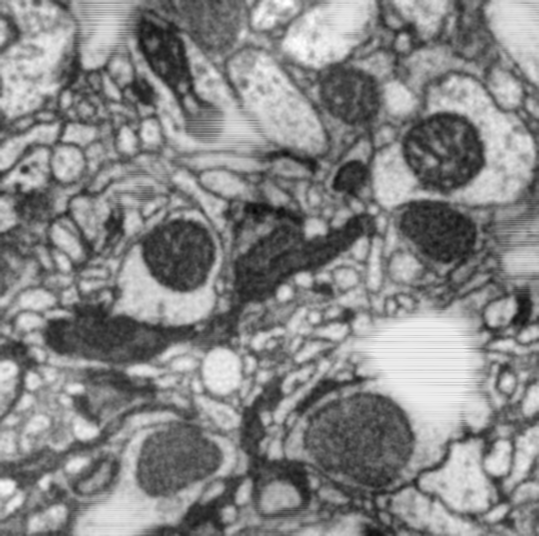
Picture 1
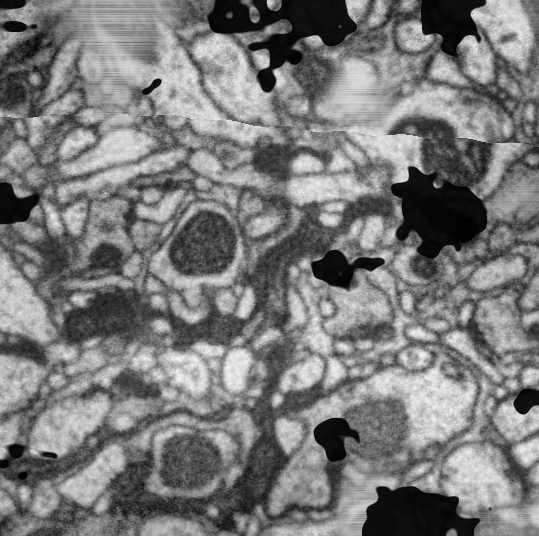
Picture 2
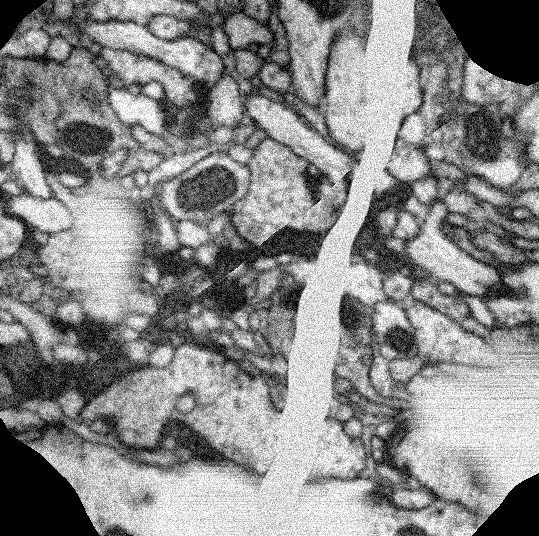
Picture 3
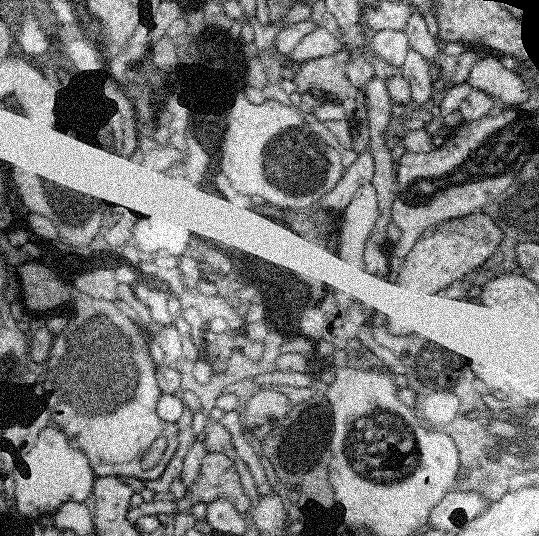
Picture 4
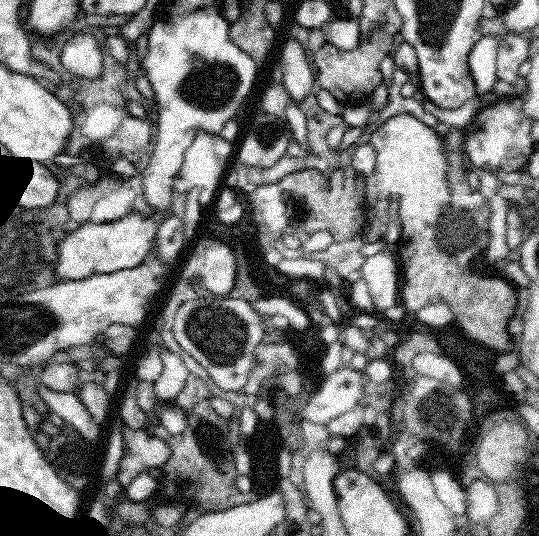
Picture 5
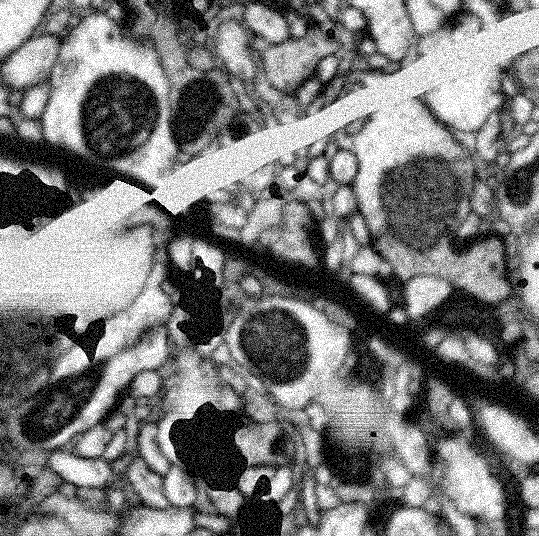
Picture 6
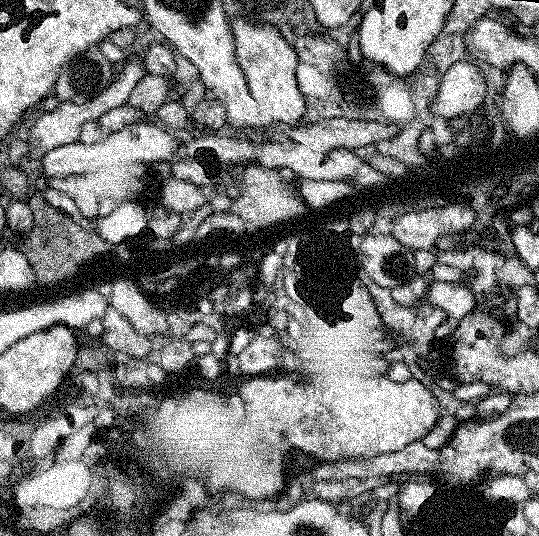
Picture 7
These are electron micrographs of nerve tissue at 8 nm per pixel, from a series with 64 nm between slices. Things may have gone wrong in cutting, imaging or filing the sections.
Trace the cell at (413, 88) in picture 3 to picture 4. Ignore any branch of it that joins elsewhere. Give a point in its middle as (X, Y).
(450, 249)

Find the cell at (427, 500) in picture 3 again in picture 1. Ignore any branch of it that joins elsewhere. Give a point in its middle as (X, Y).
(507, 382)

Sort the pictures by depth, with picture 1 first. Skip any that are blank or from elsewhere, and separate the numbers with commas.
1, 4, 6, 2, 5, 7, 3

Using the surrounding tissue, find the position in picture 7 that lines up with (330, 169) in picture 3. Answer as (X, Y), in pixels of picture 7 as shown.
(302, 165)

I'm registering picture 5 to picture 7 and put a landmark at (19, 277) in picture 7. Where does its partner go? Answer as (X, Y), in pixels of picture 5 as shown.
(217, 529)

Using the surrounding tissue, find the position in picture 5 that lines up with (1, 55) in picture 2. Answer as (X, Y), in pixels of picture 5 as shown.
(31, 458)

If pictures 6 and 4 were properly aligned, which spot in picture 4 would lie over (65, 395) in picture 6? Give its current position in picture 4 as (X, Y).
(502, 156)

